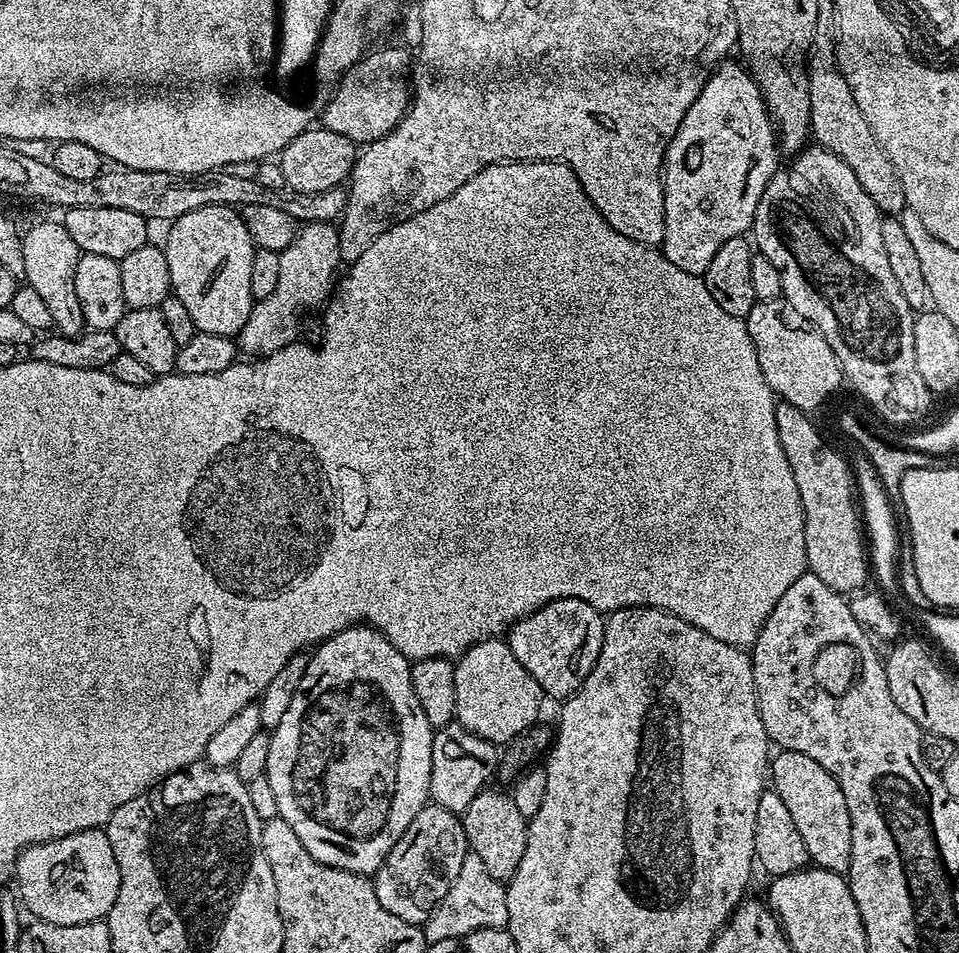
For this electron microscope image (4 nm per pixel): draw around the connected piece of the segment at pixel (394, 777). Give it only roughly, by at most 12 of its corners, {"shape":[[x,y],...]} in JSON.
{"shape":[[353,626],[270,732],[279,819],[375,877],[429,803],[412,664]]}

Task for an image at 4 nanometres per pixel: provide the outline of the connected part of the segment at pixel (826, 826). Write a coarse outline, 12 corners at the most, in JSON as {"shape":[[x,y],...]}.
{"shape":[[777,751],[770,784],[817,868],[847,873],[850,810],[814,758]]}

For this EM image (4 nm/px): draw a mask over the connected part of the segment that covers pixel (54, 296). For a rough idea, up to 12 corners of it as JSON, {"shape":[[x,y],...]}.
{"shape":[[63,223],[23,233],[27,287],[61,336],[85,331],[75,296],[81,250]]}

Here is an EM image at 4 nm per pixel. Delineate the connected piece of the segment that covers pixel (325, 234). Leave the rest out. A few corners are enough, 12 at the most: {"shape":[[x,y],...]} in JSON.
{"shape":[[303,225],[279,254],[278,290],[238,337],[248,358],[297,343],[331,297],[337,225]]}

